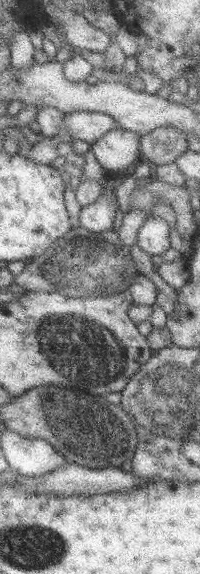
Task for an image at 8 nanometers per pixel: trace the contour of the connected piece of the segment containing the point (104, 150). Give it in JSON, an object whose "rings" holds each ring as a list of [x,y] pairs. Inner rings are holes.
{"rings":[[[121,127],[106,133],[90,150],[109,174],[131,170],[143,158],[141,135]]]}

